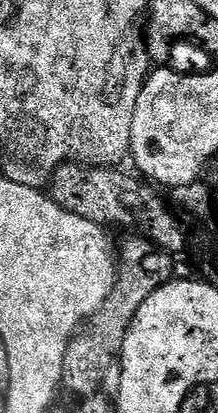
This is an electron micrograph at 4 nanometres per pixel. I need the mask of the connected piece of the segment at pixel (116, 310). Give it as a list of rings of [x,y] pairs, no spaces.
[[[129,237],[122,247],[119,247],[119,262],[117,264],[117,280],[111,289],[111,293],[107,297],[107,301],[103,301],[103,305],[88,319],[88,321],[73,336],[72,341],[67,345],[67,353],[65,354],[65,377],[63,380],[64,390],[69,391],[89,391],[85,393],[97,393],[101,387],[101,382],[105,379],[105,374],[109,370],[114,370],[115,364],[118,362],[121,346],[127,337],[127,329],[131,325],[131,321],[135,317],[135,313],[139,309],[139,305],[143,305],[143,301],[147,301],[147,297],[151,297],[151,293],[155,293],[155,289],[159,289],[163,284],[170,282],[174,278],[173,272],[174,256],[168,251],[155,249],[154,244],[147,239],[140,237]]]

